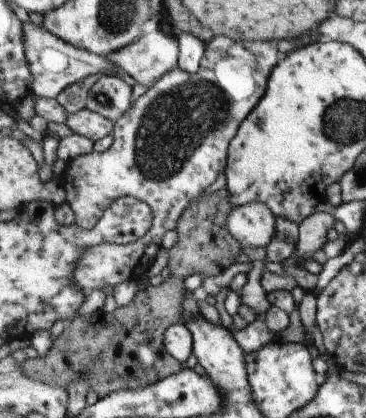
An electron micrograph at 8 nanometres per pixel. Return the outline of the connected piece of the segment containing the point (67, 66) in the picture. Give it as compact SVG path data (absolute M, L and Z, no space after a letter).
M23 22L23 40L27 53L27 62L33 74L33 92L36 96L55 98L68 86L90 77L122 76L122 70L103 55L98 55L83 48L77 48L55 36L44 26L39 27L31 22Z

